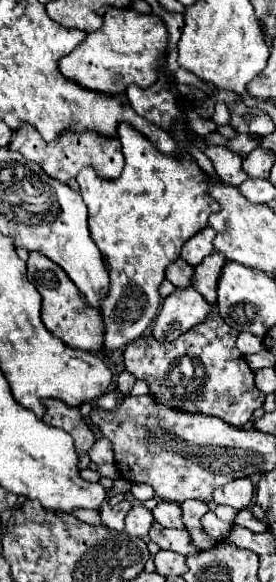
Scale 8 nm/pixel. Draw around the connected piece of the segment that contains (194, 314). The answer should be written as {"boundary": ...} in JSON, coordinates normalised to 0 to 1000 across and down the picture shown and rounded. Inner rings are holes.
{"boundary":[[[638,497],[587,517],[580,538],[551,562],[551,579],[565,586],[638,586],[659,572],[732,555],[761,534],[768,524],[754,524],[710,497]]]}

